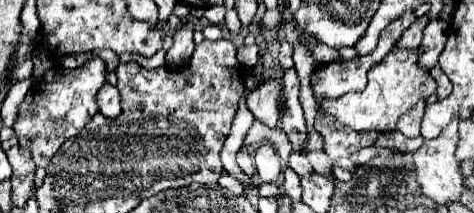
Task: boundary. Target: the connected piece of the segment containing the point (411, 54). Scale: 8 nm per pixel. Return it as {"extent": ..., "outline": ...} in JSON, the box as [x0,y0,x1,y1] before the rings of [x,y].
{"extent":[322,48,436,132],"outline":[[[394,48],[384,62],[380,62],[368,72],[368,84],[364,90],[344,94],[338,100],[324,100],[322,110],[332,114],[336,122],[350,126],[356,132],[364,130],[392,132],[402,114],[406,114],[418,100],[426,100],[434,92],[436,92],[434,78],[428,74],[428,70],[418,66],[418,50]]]}

